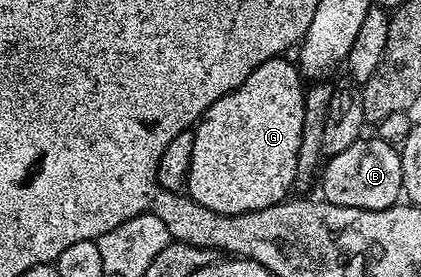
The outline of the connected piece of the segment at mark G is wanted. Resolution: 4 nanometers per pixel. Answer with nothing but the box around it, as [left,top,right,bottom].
[185,56,306,217]

